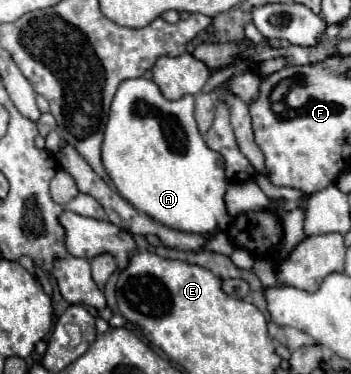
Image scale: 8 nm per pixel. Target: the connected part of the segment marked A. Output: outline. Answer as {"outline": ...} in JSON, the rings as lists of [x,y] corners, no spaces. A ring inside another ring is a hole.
{"outline":[[[144,77],[120,83],[106,123],[102,163],[118,193],[162,225],[186,233],[226,229],[232,217],[224,211],[224,159],[202,139],[194,121],[194,97],[168,101],[154,81]],[[156,113],[162,113],[162,125]]]}

